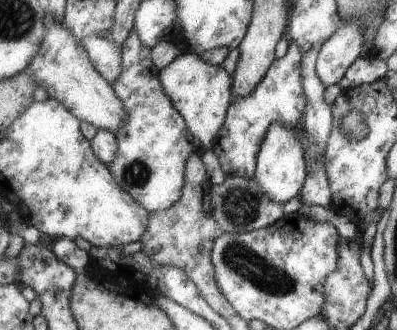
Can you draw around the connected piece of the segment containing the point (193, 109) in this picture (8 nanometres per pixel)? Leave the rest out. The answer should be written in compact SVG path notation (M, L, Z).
M190 51L182 54L180 53L170 65L167 65L160 70L161 86L174 103L174 107L176 107L185 118L190 134L192 134L200 143L200 147L203 147L206 150L210 148L206 148L205 145L212 143L212 141L216 141L216 138L220 136L221 127L225 123L225 115L228 113L229 107L233 103L232 78L233 77L230 77L230 73L221 65L217 66L207 63L201 59L199 54Z

